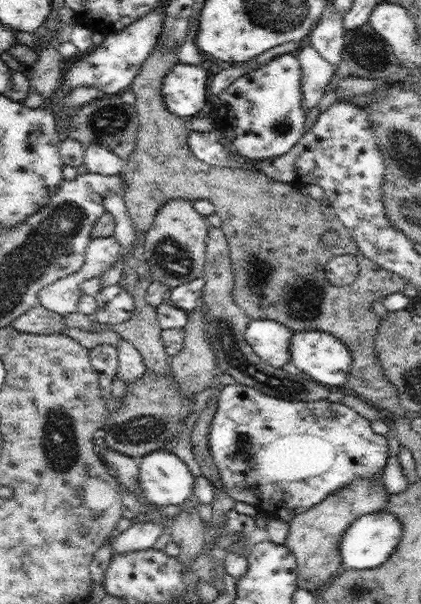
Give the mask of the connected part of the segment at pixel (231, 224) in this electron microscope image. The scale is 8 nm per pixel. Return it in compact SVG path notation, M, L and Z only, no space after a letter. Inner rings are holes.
M159 44L153 48L149 57L143 62L139 74L133 79L131 90L135 94L138 113L138 132L136 133L137 143L133 153L126 162L124 175L124 202L130 218L133 220L136 240L130 254L123 264L123 275L118 285L126 288L135 300L135 311L133 316L121 324L109 324L97 322L97 319L90 317L95 323L96 332L113 329L119 333L123 340L141 351L141 361L145 362L146 372L156 373L158 376L166 374L169 369L170 357L166 353L161 341L162 329L157 321L157 309L151 307L145 299L147 289L155 283L149 271L149 264L144 257L146 231L153 225L157 212L167 201L175 198L188 200L208 199L215 204L215 213L220 217L222 224L220 228L226 235L228 248L230 249L230 262L233 269L234 287L233 300L235 304L249 316L250 319L271 319L285 325L292 331L317 330L328 332L339 339L353 357L352 369L348 373L347 387L355 395L365 397L372 401L373 405L383 410L392 412L395 416L403 415L397 388L385 377L377 352L375 352L375 339L379 329L380 317L373 313L371 306L377 301L382 301L384 296L391 293L403 292L405 290L405 279L383 269L377 263L367 259L357 247L350 231L339 221L335 210L324 205L322 200L317 200L309 194L303 195L300 186L296 184L275 181L260 170L251 168L228 168L212 166L197 159L188 146L187 120L175 115L165 105L162 95L162 83L171 68L178 63L178 49L162 49ZM327 230L335 230L340 235L340 240L335 245L325 245L322 242L323 234ZM335 255L357 255L359 261L359 277L355 283L349 286L336 287L329 283L325 276L325 265Z

